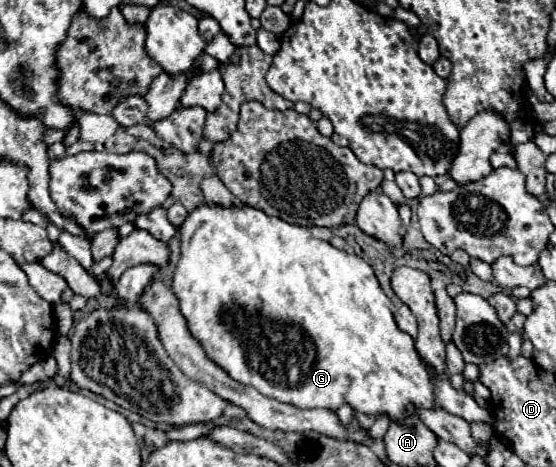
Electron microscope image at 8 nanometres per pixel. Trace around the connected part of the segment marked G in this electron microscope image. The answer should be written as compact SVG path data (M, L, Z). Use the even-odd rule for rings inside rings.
M208 204L208 210L192 210L186 220L180 224L180 260L176 264L174 270L174 280L172 280L172 292L176 294L178 302L180 302L180 312L188 322L188 330L190 334L204 346L204 350L208 352L208 356L220 366L224 368L236 382L248 384L252 388L256 388L260 394L280 400L280 402L288 402L294 404L298 408L328 408L328 410L338 410L342 404L350 404L354 406L354 410L364 412L364 414L388 414L392 420L402 418L402 416L410 416L412 414L412 404L416 408L434 408L434 396L432 396L432 382L430 382L430 374L432 370L420 360L416 348L414 348L414 340L400 332L394 316L392 316L392 302L390 298L384 294L384 290L380 288L380 282L376 280L376 274L372 270L372 266L366 260L360 260L360 256L356 254L348 254L346 250L338 250L334 248L330 242L318 240L312 236L312 232L304 226L294 226L288 224L280 218L268 216L266 212L262 212L260 208L252 208L246 204L240 206L220 206L220 204ZM238 306L244 312L248 312L248 316L260 316L260 320L270 320L272 322L272 334L270 334L270 352L264 350L256 350L256 358L246 358L246 350L248 350L248 340L240 340L236 328L232 328L232 308ZM266 354L274 356L274 370L272 374L264 374L266 368Z

